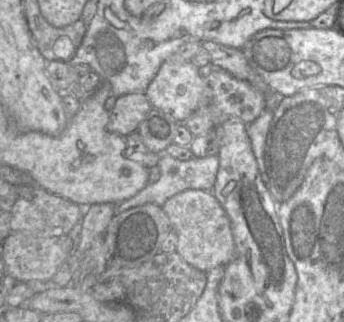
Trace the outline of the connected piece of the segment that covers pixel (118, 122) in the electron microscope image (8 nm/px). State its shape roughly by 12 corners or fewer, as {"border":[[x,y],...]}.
{"border":[[145,93],[117,97],[110,113],[112,131],[138,131],[152,108]]}

